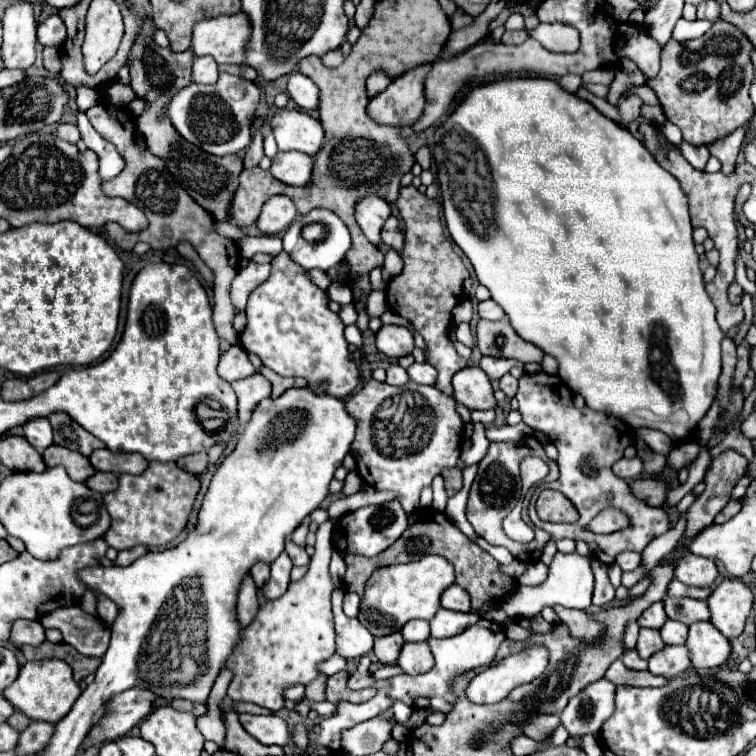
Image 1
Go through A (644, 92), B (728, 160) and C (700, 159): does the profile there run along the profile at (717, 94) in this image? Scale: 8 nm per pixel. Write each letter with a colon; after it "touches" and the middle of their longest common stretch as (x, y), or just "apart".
A: touches (654, 91)
B: touches (729, 135)
C: touches (694, 144)

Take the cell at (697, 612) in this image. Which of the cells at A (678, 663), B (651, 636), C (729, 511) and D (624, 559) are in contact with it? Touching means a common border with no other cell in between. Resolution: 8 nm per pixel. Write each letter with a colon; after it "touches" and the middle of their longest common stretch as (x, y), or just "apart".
A: apart
B: apart
C: apart
D: apart

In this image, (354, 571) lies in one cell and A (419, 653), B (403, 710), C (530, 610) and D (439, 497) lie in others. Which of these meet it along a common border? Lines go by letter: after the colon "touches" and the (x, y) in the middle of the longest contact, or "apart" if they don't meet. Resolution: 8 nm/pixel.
A: apart
B: apart
C: touches (508, 592)
D: touches (437, 509)

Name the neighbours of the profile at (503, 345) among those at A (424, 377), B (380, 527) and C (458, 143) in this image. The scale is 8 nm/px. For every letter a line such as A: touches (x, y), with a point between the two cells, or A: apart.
A: apart
B: apart
C: touches (522, 337)

